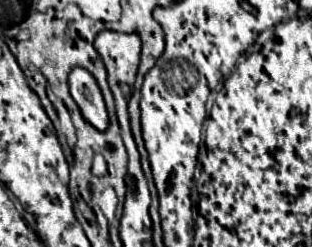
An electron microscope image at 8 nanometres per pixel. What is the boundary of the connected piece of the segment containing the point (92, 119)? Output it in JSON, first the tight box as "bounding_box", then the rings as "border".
{"bounding_box":[70,68,108,132],"border":[[[72,68],[70,72],[70,94],[78,104],[86,122],[96,130],[104,132],[108,128],[108,114],[102,100],[102,92],[96,84],[96,78],[86,68]]]}

